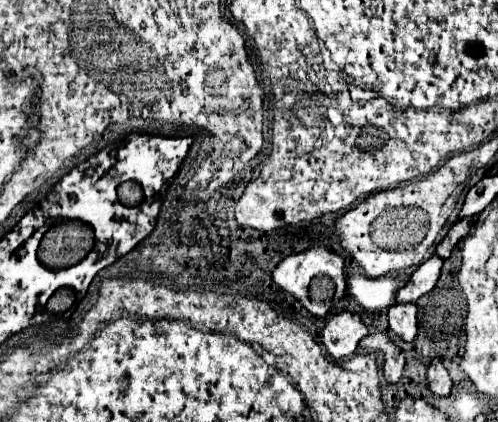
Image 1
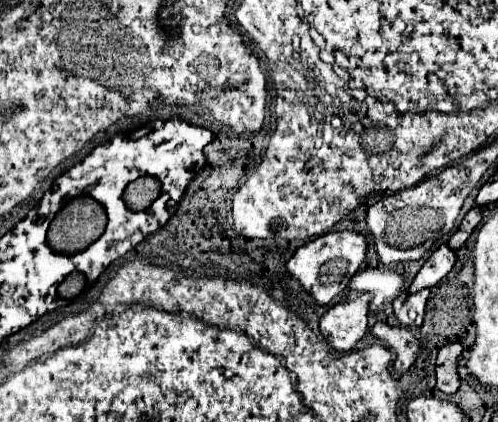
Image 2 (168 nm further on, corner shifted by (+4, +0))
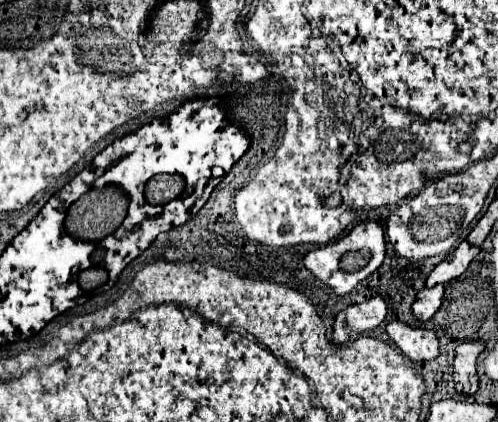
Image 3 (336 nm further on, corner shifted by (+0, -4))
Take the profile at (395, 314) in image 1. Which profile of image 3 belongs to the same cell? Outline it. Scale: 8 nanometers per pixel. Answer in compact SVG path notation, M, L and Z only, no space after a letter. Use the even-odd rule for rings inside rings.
M436 284L432 288L424 288L416 294L416 300L412 304L412 312L414 312L414 318L418 320L430 320L440 304L442 304L442 298L444 298L444 284Z

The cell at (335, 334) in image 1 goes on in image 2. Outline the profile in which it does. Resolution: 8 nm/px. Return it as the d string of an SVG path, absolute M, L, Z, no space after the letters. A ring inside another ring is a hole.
M362 294L352 302L334 304L320 318L320 334L336 352L350 352L366 334L370 294Z

